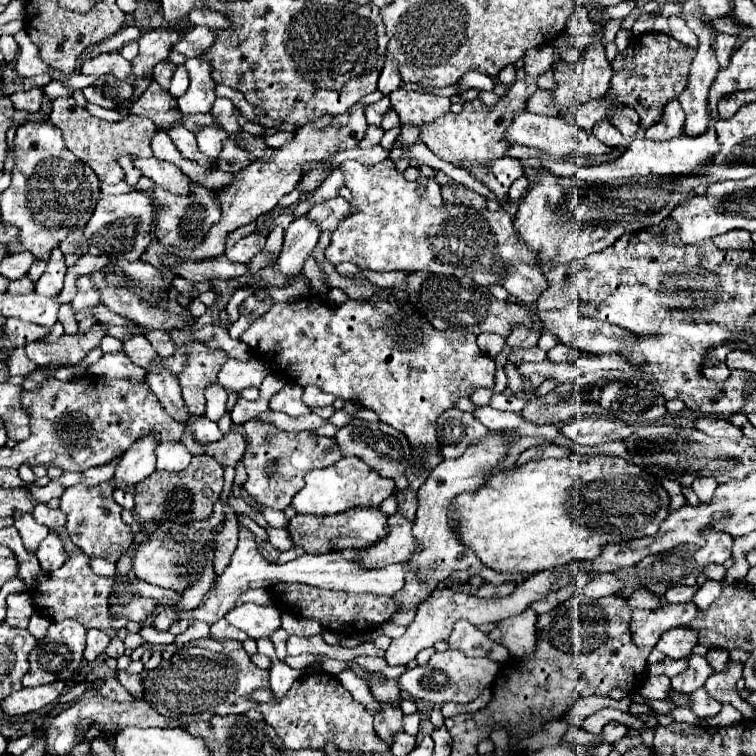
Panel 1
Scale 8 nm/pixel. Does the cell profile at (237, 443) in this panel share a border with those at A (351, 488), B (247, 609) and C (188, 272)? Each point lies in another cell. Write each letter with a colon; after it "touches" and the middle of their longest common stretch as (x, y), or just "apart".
A: apart
B: apart
C: apart

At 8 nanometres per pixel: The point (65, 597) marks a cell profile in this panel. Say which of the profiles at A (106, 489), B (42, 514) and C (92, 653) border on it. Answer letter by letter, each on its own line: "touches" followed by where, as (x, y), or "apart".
A: touches (75, 543)
B: touches (56, 525)
C: touches (101, 630)

